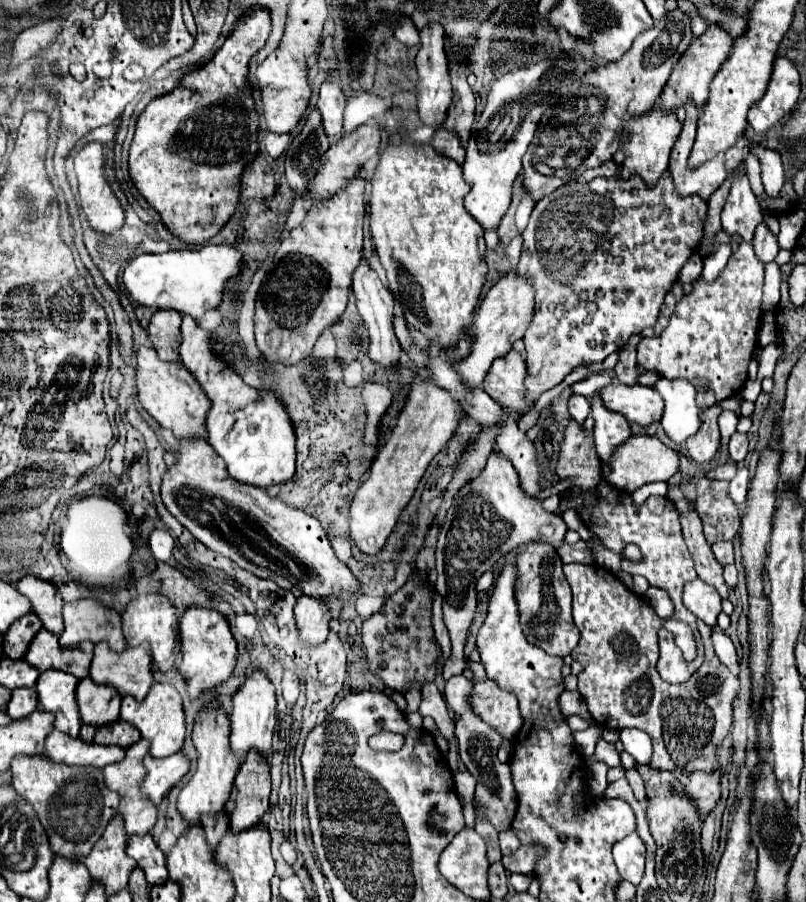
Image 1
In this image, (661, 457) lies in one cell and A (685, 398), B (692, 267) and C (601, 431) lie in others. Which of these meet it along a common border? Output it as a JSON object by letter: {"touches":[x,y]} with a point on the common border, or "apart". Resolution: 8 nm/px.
{"A":{"touches":[672,446]},"B":"apart","C":{"touches":[617,446]}}

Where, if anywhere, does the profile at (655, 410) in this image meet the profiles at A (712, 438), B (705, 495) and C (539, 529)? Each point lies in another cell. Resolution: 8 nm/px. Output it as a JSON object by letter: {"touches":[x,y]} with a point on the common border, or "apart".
{"A":"apart","B":"apart","C":"apart"}

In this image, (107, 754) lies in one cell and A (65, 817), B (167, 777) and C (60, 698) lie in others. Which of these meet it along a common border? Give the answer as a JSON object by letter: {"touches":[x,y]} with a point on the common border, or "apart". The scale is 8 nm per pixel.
{"A":{"touches":[70,764]},"B":"apart","C":{"touches":[66,733]}}

